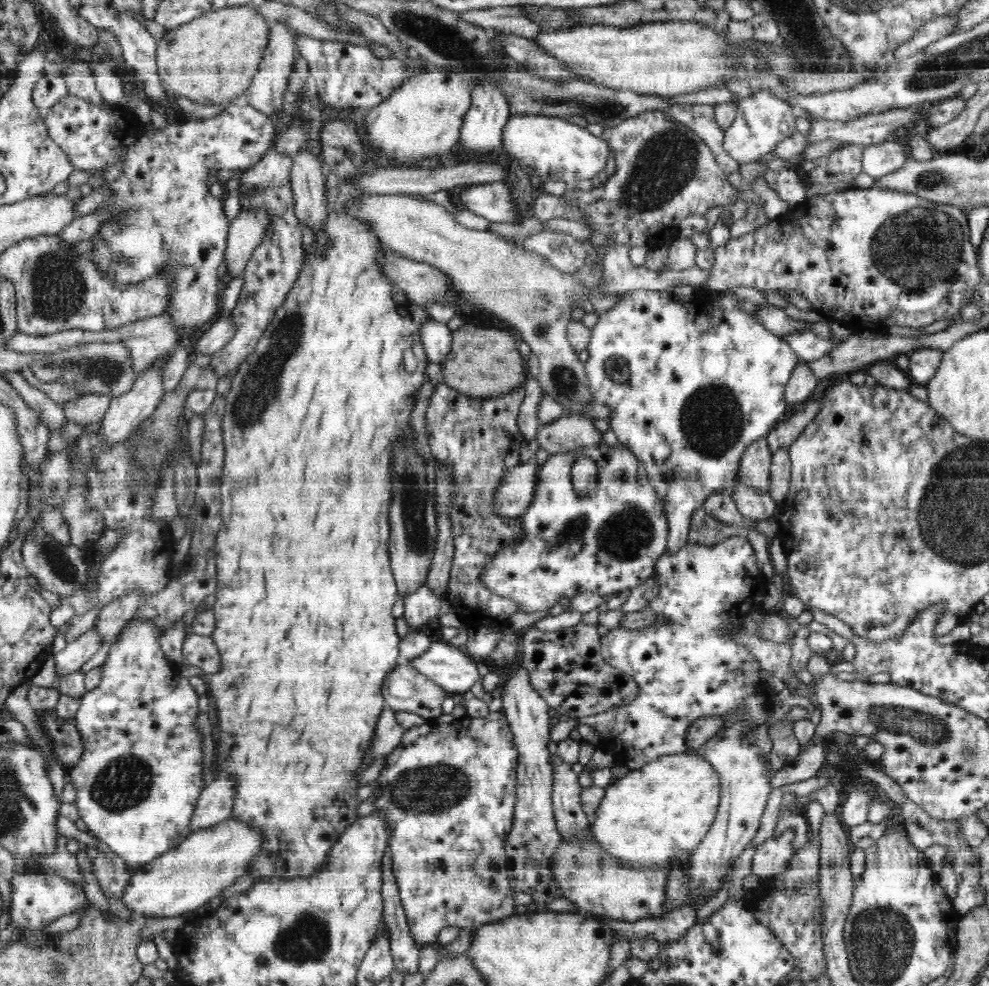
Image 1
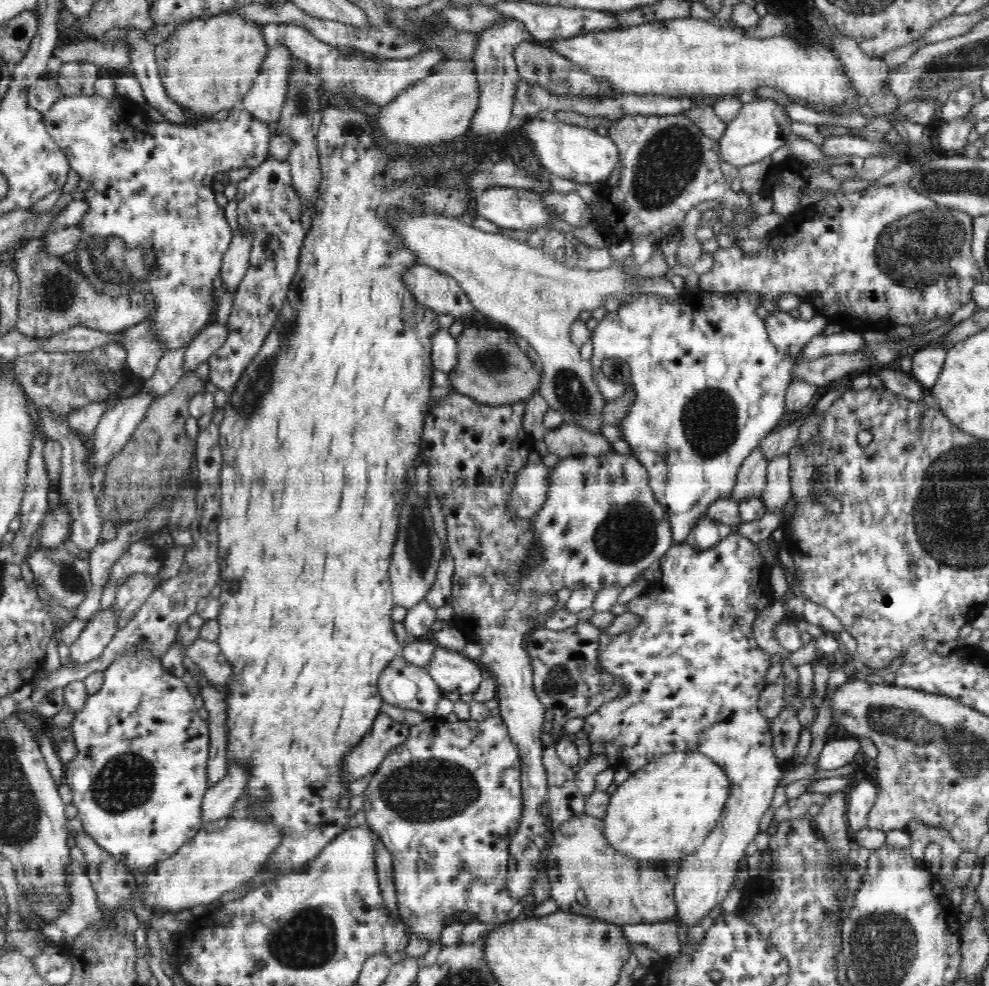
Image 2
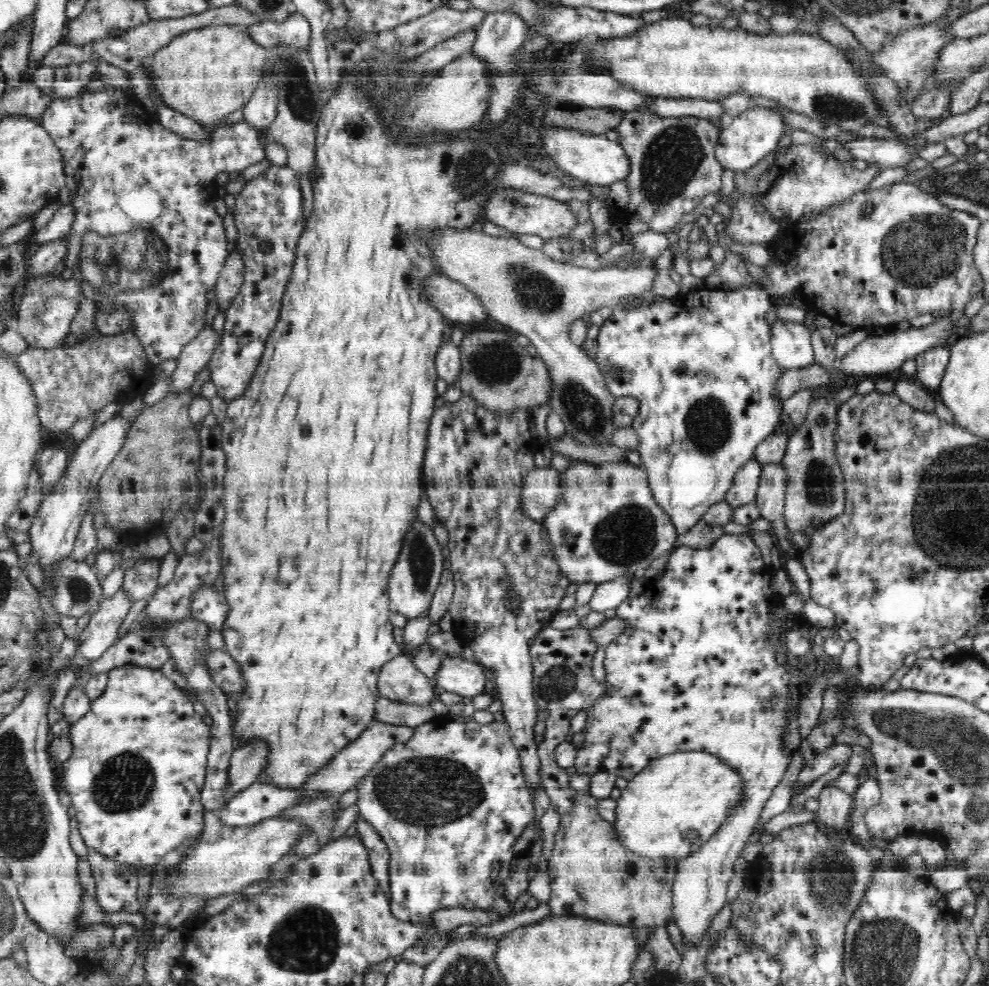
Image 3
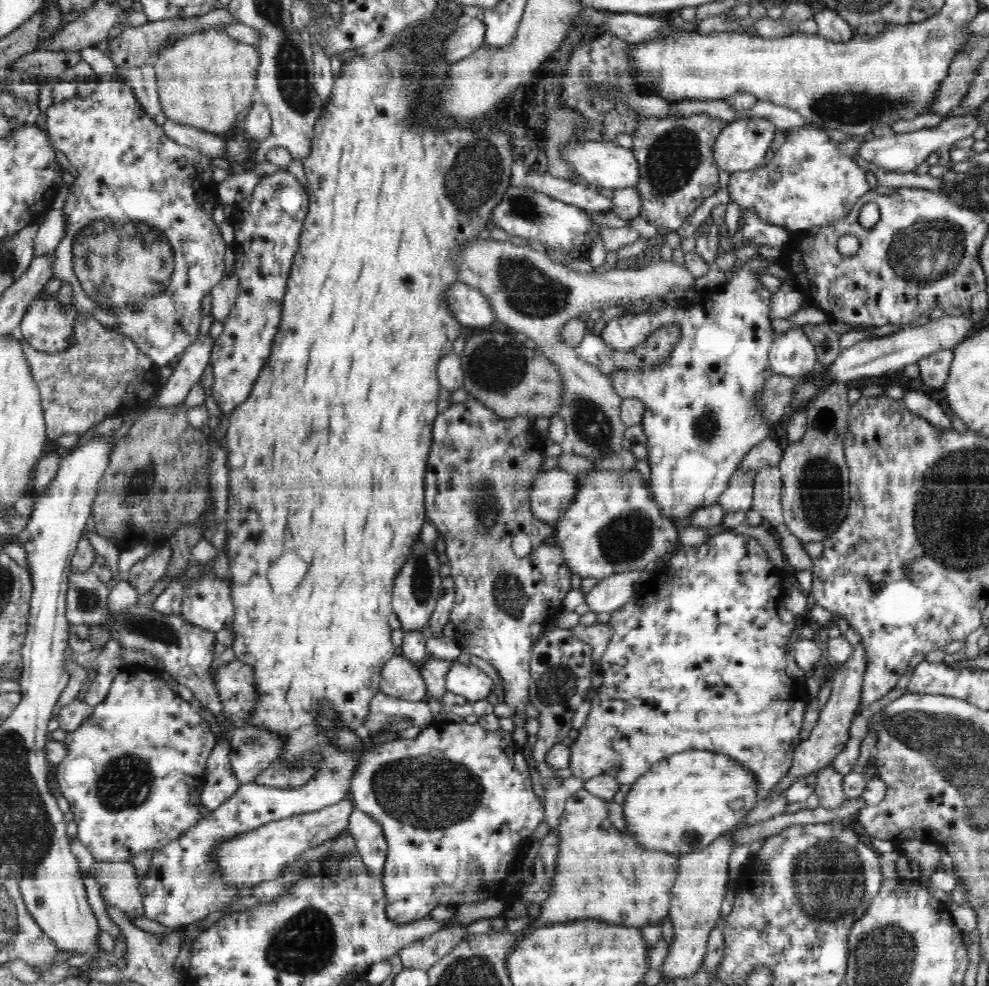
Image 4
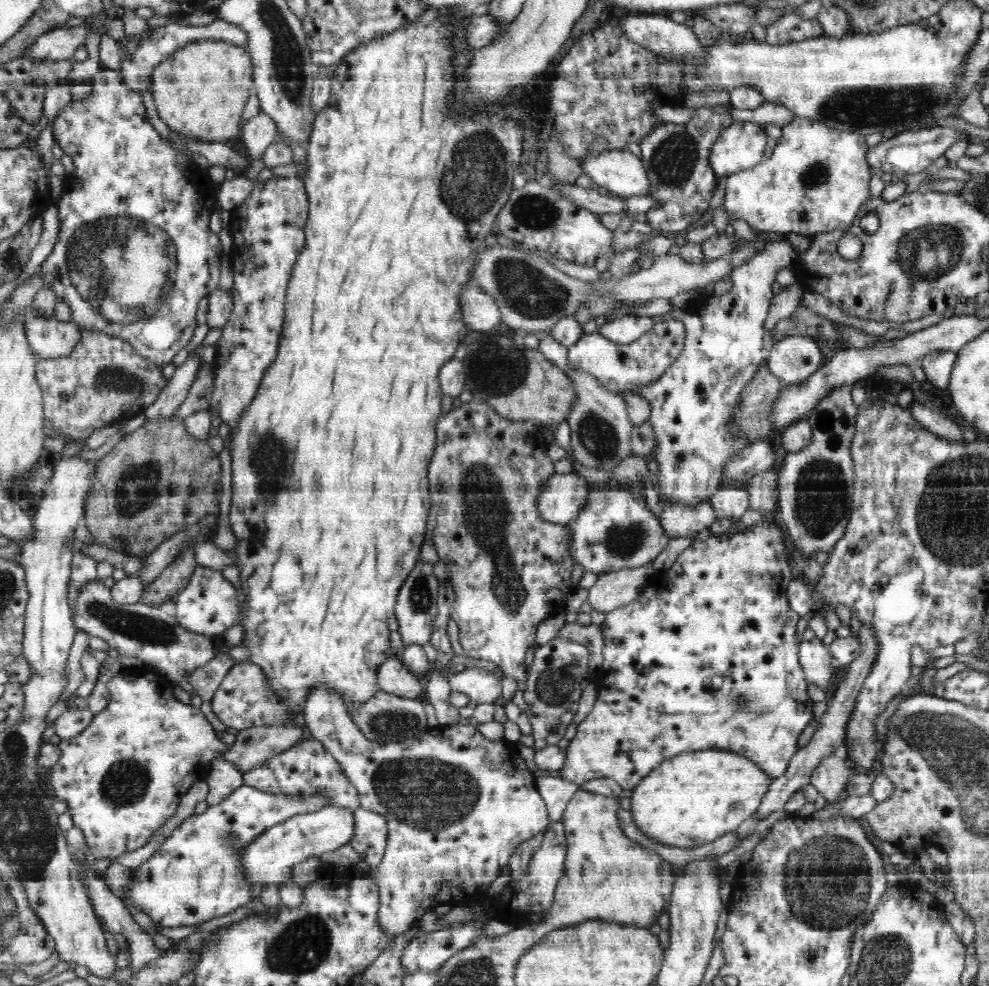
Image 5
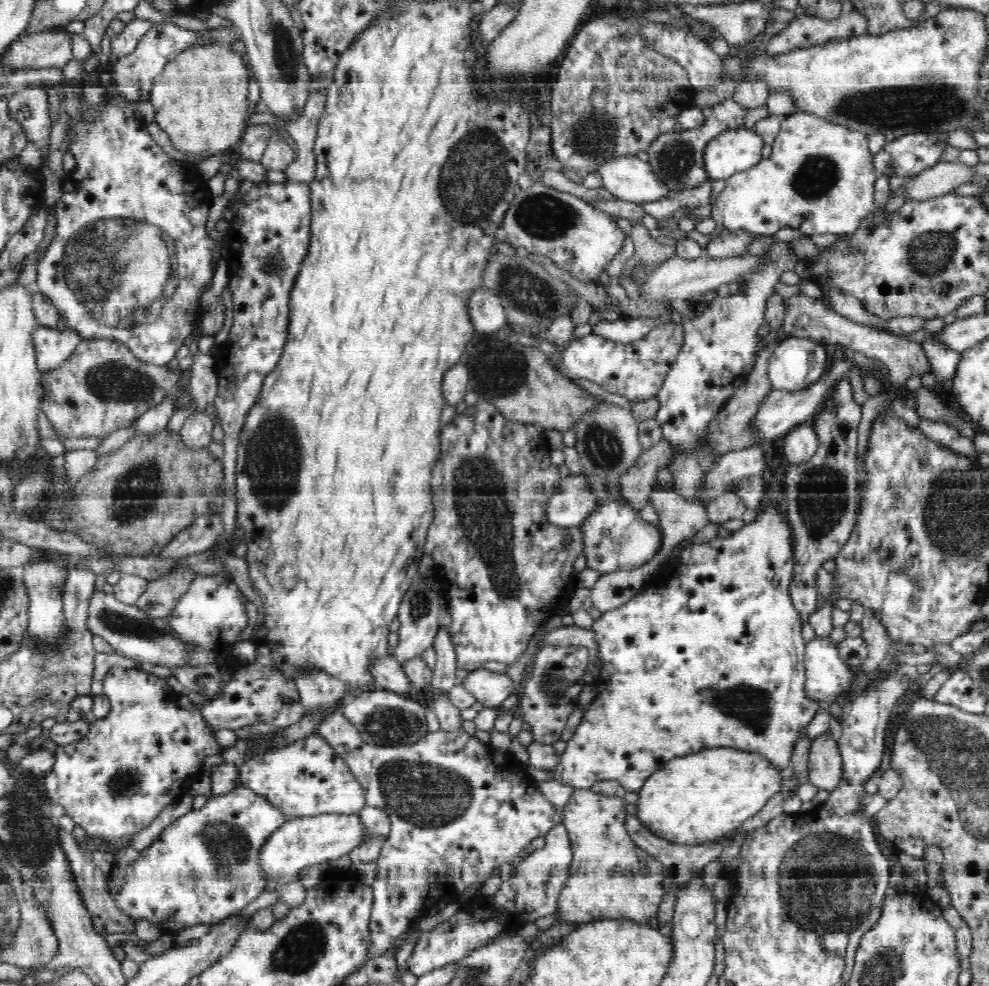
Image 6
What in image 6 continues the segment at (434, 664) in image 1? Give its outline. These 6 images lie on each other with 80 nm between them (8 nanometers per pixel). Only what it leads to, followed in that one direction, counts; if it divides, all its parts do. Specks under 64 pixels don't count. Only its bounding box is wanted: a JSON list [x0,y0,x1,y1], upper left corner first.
[460,669,519,709]

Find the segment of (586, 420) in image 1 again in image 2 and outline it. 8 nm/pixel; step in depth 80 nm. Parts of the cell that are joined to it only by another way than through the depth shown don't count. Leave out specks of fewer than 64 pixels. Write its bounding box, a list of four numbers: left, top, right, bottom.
[543,423,612,457]

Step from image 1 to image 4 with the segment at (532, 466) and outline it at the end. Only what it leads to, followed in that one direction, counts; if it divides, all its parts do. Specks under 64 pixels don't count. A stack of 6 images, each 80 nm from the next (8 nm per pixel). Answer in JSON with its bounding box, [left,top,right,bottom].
[530,470,578,523]

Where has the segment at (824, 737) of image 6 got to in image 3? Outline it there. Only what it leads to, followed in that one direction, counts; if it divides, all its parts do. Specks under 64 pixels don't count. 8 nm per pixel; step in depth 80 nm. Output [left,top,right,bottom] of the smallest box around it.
[818,782,852,833]

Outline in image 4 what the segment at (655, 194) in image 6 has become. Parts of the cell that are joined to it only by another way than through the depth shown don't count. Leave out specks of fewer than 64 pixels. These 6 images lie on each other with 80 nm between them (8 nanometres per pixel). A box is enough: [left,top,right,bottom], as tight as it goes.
[561,142,641,188]

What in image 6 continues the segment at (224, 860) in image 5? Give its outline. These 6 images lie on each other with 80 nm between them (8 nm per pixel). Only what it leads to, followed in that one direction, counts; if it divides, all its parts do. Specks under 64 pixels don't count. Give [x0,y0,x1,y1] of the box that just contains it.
[106,786,284,935]

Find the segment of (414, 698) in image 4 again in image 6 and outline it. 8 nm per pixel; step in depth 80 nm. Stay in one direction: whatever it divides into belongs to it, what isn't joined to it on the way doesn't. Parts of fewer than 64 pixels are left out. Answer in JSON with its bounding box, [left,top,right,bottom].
[370,656,412,696]

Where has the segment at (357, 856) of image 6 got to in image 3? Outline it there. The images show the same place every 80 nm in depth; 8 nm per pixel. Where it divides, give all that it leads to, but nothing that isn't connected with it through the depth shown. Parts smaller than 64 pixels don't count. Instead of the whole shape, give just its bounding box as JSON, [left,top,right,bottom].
[356,815,390,897]

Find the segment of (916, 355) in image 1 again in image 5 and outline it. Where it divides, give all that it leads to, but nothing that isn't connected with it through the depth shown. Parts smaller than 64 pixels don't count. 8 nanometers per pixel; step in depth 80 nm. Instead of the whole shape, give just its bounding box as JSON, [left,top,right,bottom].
[919,350,956,388]

